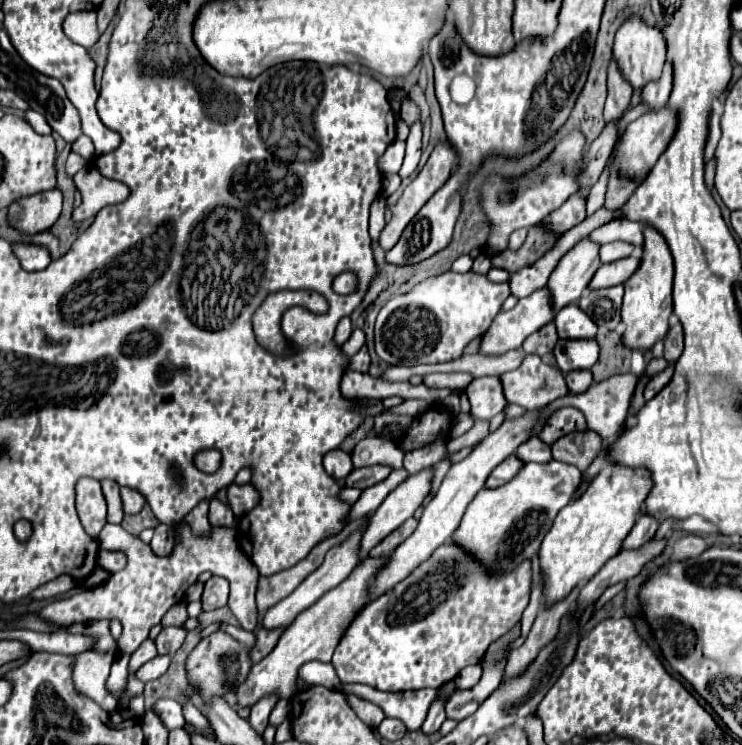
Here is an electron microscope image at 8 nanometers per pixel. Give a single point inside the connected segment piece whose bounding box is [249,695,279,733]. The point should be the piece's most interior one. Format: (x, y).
(260, 712)

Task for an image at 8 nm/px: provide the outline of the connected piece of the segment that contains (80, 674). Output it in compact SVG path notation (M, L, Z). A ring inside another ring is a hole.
M85 651L77 655L77 659L79 661L75 663L75 673L73 673L75 687L85 695L89 695L91 699L95 699L107 713L117 711L119 705L117 699L105 689L105 681L115 660L114 655L101 654L101 651Z

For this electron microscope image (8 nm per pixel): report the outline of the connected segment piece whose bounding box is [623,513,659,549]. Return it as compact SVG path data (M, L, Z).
M645 513L645 515L641 515L641 517L639 517L639 521L635 523L633 531L631 531L631 533L629 533L629 537L625 539L623 549L637 549L637 547L641 547L643 543L647 543L647 541L655 535L657 527L659 527L659 521L657 521L655 517L647 515L647 513Z

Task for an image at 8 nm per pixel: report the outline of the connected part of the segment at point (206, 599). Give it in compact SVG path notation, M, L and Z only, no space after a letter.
M211 577L205 583L205 591L201 597L203 603L203 611L213 611L219 607L225 607L229 599L229 583L223 577Z

